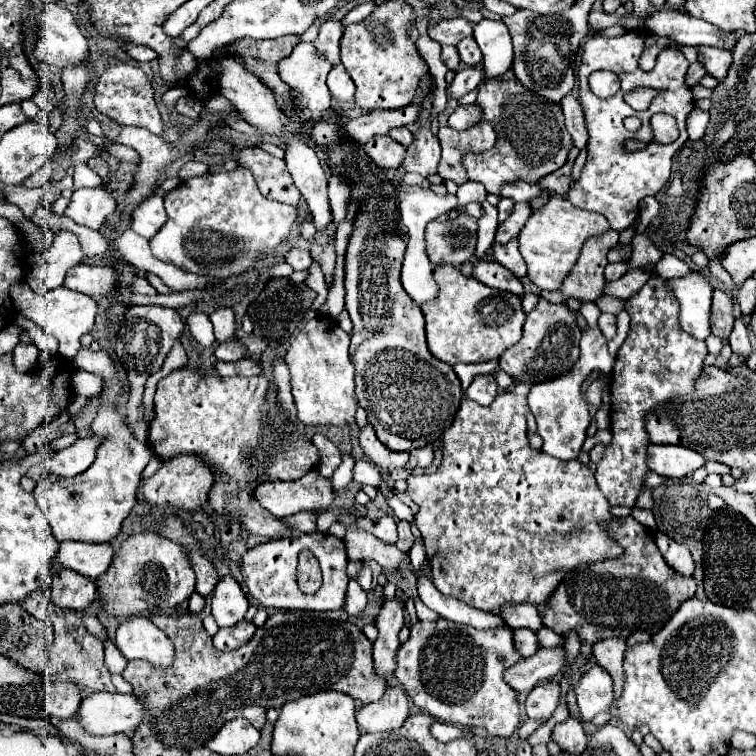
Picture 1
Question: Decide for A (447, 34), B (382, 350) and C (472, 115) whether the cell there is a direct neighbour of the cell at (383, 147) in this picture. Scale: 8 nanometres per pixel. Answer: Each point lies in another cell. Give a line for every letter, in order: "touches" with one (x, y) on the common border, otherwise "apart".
A: apart
B: touches (371, 160)
C: apart

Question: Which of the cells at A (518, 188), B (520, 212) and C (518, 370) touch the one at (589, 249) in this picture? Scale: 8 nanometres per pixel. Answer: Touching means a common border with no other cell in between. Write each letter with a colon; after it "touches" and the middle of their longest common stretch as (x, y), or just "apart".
A: apart
B: apart
C: touches (551, 302)

